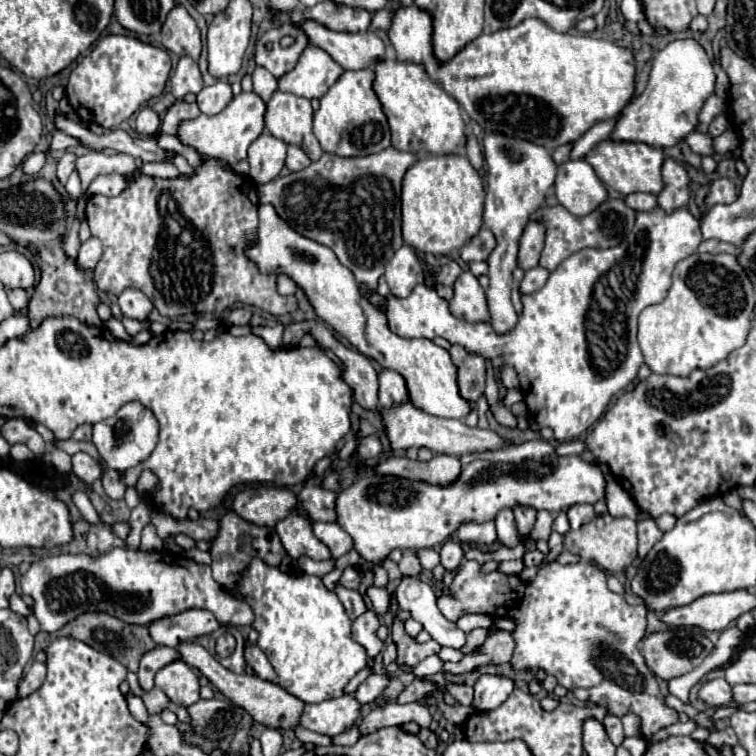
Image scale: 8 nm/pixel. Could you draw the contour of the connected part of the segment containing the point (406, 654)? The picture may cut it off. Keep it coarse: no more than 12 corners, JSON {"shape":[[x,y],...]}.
{"shape":[[395,591],[391,593],[391,627],[397,645],[397,663],[413,669],[420,660],[437,654],[433,639],[417,643],[397,619]]}

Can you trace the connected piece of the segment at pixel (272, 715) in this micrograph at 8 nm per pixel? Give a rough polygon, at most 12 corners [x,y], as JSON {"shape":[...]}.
{"shape":[[197,643],[177,649],[255,723],[295,729],[305,703],[277,683],[231,673]]}

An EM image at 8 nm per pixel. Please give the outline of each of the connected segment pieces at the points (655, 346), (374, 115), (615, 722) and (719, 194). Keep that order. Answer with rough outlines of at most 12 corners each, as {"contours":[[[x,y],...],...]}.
{"contours":[[[693,253],[639,315],[653,373],[741,347],[755,289],[735,255]],[[373,67],[319,99],[313,133],[339,157],[391,145]],[[607,714],[603,719],[610,741],[619,747],[625,738],[621,719]],[[719,177],[711,183],[707,205],[733,203],[737,187]]]}

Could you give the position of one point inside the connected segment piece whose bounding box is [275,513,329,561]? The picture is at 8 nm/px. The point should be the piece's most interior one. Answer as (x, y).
(295, 532)

